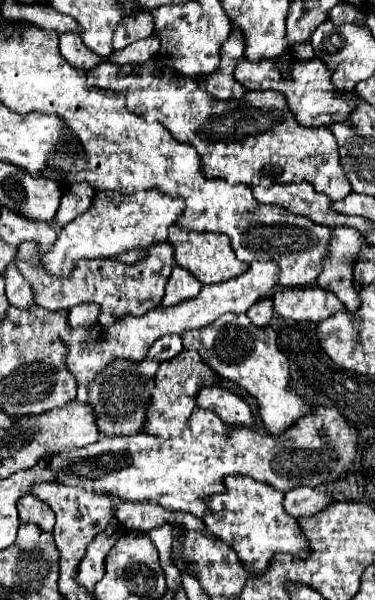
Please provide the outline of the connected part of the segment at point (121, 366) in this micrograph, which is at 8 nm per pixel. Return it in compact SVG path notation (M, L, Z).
M163 337L159 339L147 353L141 363L115 363L99 375L95 383L89 387L89 403L95 407L99 431L105 435L135 435L143 429L145 423L145 407L149 403L153 391L153 379L159 363L173 359L183 351L181 337Z

